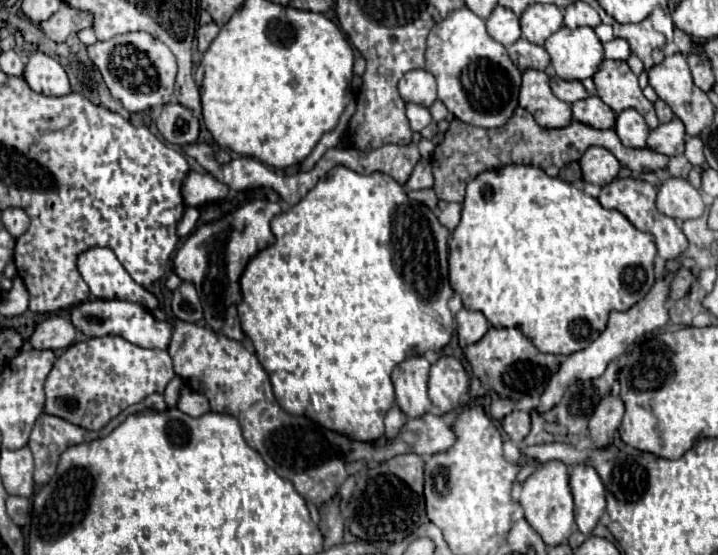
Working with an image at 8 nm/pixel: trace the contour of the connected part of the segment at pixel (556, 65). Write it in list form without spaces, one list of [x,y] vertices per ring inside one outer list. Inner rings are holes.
[[[561,27],[543,47],[551,57],[553,71],[567,81],[593,77],[603,61],[603,45],[591,27]]]

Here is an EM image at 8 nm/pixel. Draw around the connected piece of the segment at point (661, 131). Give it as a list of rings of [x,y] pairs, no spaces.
[[[673,119],[669,123],[661,123],[659,127],[649,131],[647,147],[661,155],[681,155],[685,147],[685,127],[681,119]]]

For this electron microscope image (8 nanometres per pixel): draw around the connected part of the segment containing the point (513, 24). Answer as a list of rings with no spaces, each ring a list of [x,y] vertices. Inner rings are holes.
[[[497,5],[493,9],[493,13],[487,19],[487,31],[489,35],[499,41],[501,45],[511,45],[521,37],[521,29],[519,29],[519,19],[511,9],[505,9],[501,5]]]

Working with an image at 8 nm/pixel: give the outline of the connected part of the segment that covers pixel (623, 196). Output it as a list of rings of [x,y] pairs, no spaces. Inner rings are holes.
[[[629,177],[629,179],[615,179],[613,183],[605,185],[597,199],[605,209],[617,209],[619,213],[623,213],[639,231],[651,233],[657,243],[657,255],[667,261],[667,259],[679,257],[687,249],[687,237],[683,235],[683,231],[675,225],[675,221],[671,217],[667,217],[655,209],[655,195],[657,195],[657,187],[649,185],[647,181]]]

